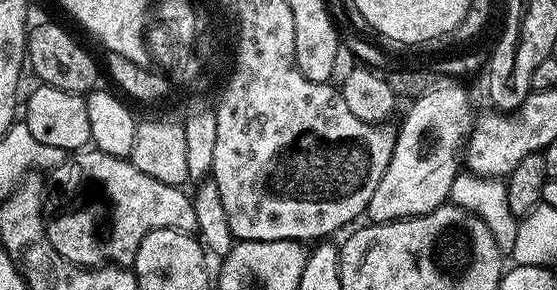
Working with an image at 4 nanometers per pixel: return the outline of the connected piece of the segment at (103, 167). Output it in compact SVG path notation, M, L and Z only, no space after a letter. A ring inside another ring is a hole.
M92 149L90 182L92 195L96 195L96 207L92 207L92 215L76 215L76 219L56 219L56 223L52 223L52 235L48 238L60 255L68 251L68 260L80 267L102 267L113 263L117 267L131 268L138 253L138 245L142 245L142 237L146 237L146 233L154 229L178 229L189 233L196 231L193 196L189 192L187 195L184 187L162 185L162 181L146 177L142 169L134 166L131 158Z

